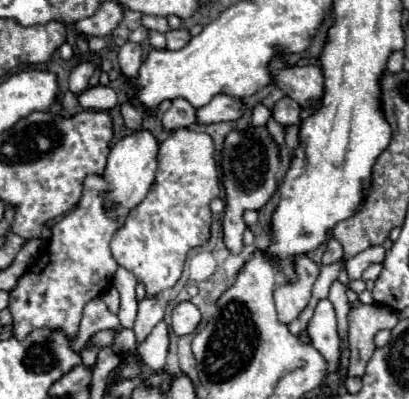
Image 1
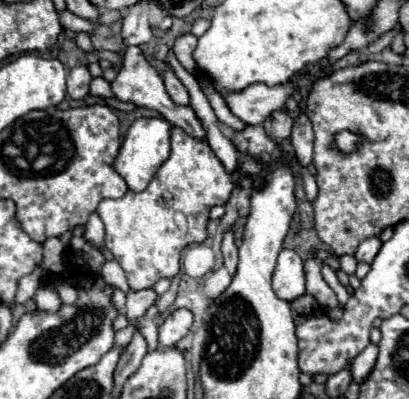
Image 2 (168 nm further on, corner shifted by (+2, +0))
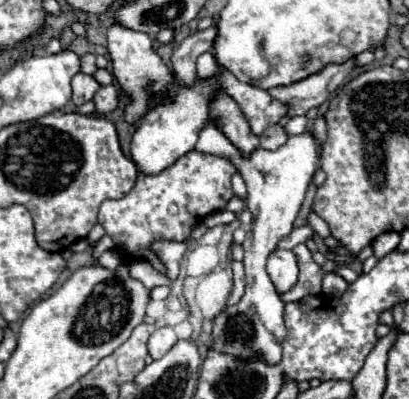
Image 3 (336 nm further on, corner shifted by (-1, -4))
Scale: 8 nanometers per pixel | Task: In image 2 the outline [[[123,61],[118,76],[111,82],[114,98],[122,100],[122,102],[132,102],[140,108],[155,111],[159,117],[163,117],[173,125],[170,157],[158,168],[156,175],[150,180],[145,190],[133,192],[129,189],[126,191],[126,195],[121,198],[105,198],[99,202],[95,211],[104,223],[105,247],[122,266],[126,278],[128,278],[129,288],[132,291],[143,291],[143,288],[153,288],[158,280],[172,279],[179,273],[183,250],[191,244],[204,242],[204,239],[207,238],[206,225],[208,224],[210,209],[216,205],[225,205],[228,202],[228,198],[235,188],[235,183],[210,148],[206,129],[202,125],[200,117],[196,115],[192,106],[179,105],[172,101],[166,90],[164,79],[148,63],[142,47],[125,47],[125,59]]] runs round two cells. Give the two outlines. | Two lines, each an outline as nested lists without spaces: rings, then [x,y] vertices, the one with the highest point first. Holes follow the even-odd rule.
[[[128,46],[125,47],[125,59],[123,60],[121,69],[118,71],[118,76],[111,82],[111,89],[114,98],[122,100],[122,102],[132,102],[137,107],[144,108],[150,111],[155,111],[159,117],[171,122],[173,127],[178,127],[186,132],[188,136],[197,139],[207,139],[206,129],[202,125],[200,117],[189,105],[179,105],[172,101],[168,95],[164,79],[158,74],[157,70],[150,65],[143,52],[142,47]]]
[[[173,127],[170,157],[158,168],[145,190],[133,192],[129,189],[121,198],[105,198],[99,202],[95,212],[104,223],[105,247],[122,266],[132,291],[153,288],[158,280],[172,279],[179,273],[183,250],[191,244],[204,242],[207,238],[206,225],[210,209],[216,205],[225,205],[235,188],[228,173],[210,148],[207,139],[192,138],[181,128]]]

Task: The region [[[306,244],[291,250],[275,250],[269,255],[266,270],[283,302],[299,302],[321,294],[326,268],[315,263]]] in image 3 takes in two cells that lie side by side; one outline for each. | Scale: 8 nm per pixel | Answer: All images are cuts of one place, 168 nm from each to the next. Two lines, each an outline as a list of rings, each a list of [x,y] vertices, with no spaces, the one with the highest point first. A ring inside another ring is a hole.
[[[299,244],[292,249],[295,253],[299,266],[299,278],[295,287],[289,292],[280,294],[283,302],[299,302],[309,296],[319,296],[321,294],[321,282],[326,274],[326,268],[315,263],[312,252],[309,251],[306,244]]]
[[[275,250],[269,255],[266,270],[278,294],[285,294],[295,287],[299,278],[299,266],[291,250]]]

